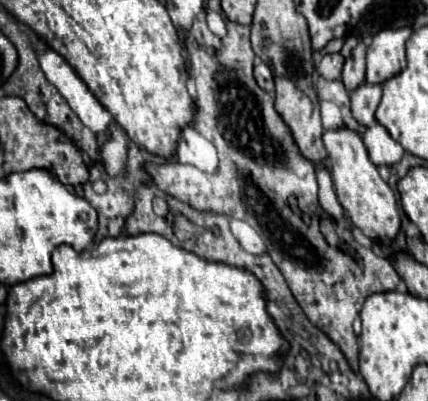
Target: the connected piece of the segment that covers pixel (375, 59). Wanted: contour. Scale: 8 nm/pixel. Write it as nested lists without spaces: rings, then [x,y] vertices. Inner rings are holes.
[[[412,27],[386,28],[378,32],[366,52],[366,80],[384,82],[406,67],[406,40]]]

